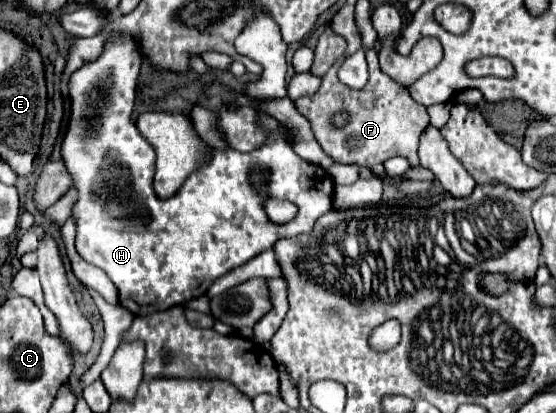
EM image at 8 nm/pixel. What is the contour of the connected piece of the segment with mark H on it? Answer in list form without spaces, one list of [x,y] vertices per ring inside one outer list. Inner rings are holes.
[[[111,33],[109,39],[105,39],[105,51],[99,55],[99,59],[95,59],[93,63],[85,63],[69,77],[71,113],[61,143],[61,159],[67,173],[71,175],[71,189],[77,191],[77,199],[71,209],[71,217],[77,229],[77,253],[109,275],[119,291],[119,305],[129,309],[133,315],[165,311],[173,305],[183,305],[189,299],[205,295],[217,277],[243,265],[265,249],[271,249],[273,243],[281,237],[309,233],[317,217],[331,211],[333,207],[331,175],[323,167],[297,157],[281,137],[281,123],[261,109],[257,111],[257,123],[267,133],[267,141],[263,143],[263,147],[251,153],[210,148],[211,161],[187,177],[187,183],[183,183],[183,187],[177,191],[177,197],[171,197],[167,201],[159,199],[153,191],[153,145],[137,131],[137,125],[131,121],[131,105],[135,103],[141,65],[143,55],[141,47],[137,47],[137,39],[129,39],[129,35],[117,35],[117,39],[113,39]],[[257,163],[265,163],[265,187],[253,187],[253,167],[257,167]],[[269,195],[273,195],[275,199],[289,199],[291,203],[297,203],[297,217],[291,219],[291,223],[273,223],[265,215],[265,199]]]

